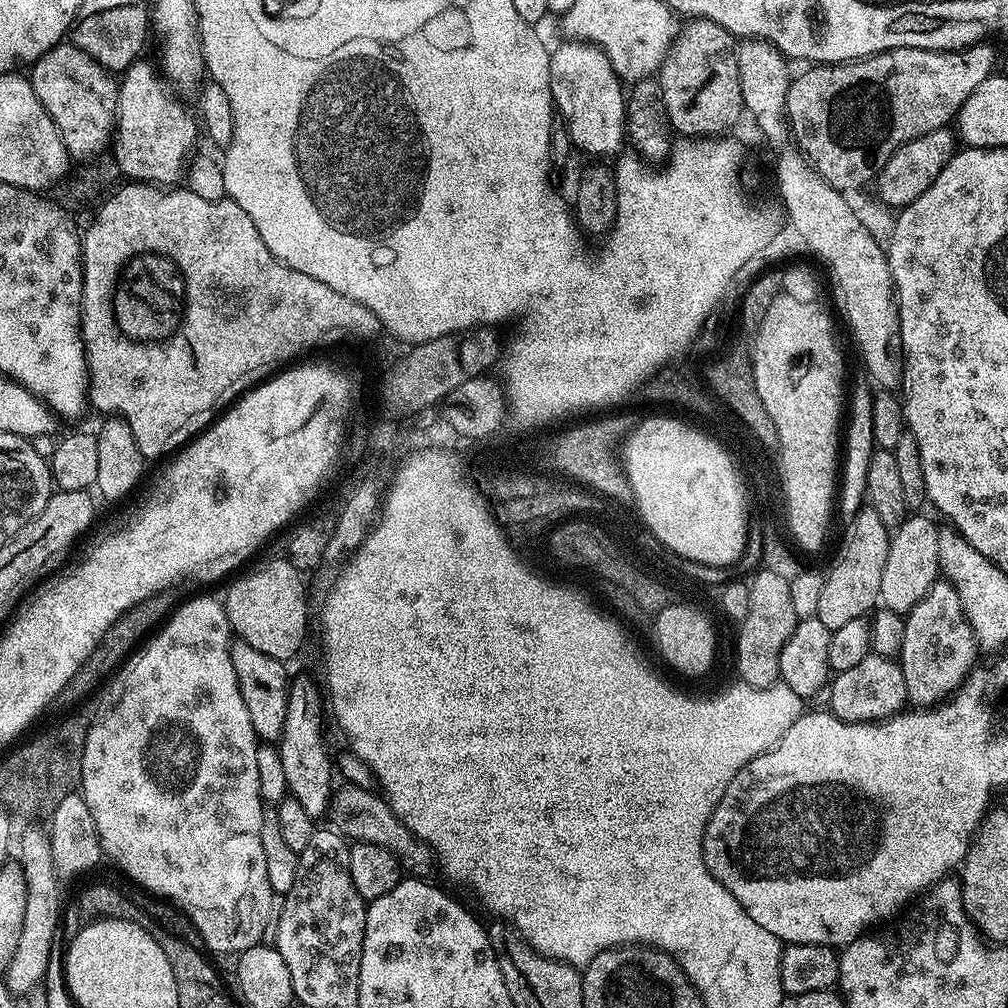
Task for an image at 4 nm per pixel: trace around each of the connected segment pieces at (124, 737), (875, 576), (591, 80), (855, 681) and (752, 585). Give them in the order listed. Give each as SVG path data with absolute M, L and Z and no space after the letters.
M196 596L179 608L180 605L163 621L159 629L161 632L148 645L145 643L139 651L127 657L123 665L123 668L125 667L124 693L121 694L120 701L109 710L105 720L100 720L97 724L95 721L88 729L82 754L82 778L79 791L94 816L103 855L108 860L112 859L134 883L141 884L146 891L173 900L192 919L193 926L200 931L200 936L204 939L203 947L209 953L239 954L263 941L266 918L270 918L274 910L274 904L272 904L274 893L266 878L266 854L262 854L260 837L266 806L258 794L258 758L256 757L258 737L254 730L254 722L250 722L250 714L246 711L246 702L242 702L242 690L238 690L234 662L230 662L230 641L234 633L232 627L228 625L223 603L217 597L215 600L212 596Z
M864 506L855 517L843 525L844 537L840 540L840 549L832 560L832 565L824 572L824 585L822 595L818 601L818 610L814 619L822 622L829 632L838 630L838 626L846 626L855 620L865 619L880 604L880 591L882 590L882 570L886 567L886 554L890 539L889 525L878 518L878 510Z
M567 42L550 52L550 90L552 103L558 116L568 127L572 147L580 152L616 152L626 144L625 107L626 88L616 77L617 69L599 48L587 42Z
M875 654L862 658L862 662L858 662L858 666L854 666L850 670L835 673L827 696L829 702L832 703L830 705L832 715L851 724L867 724L873 720L886 720L889 716L896 715L909 703L909 698L906 694L906 678L902 678L902 670L899 663L895 659Z
M761 567L748 584L750 610L738 624L740 633L736 636L736 668L740 671L739 679L752 688L768 688L780 680L782 646L786 646L798 623L790 602L788 581L774 574L774 570Z

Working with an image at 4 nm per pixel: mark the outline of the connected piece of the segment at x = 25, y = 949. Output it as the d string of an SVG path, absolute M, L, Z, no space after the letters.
M42 827L24 828L18 832L18 863L20 873L26 884L26 914L22 917L22 934L18 938L18 947L10 966L2 973L3 983L8 985L13 994L27 994L31 988L41 987L50 962L50 942L53 941L54 928L62 924L60 919L60 884L54 855L51 854L49 833Z

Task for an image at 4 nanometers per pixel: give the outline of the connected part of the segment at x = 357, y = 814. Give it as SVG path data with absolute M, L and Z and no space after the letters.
M351 786L341 787L341 792L332 797L332 803L326 813L331 827L335 828L341 836L352 842L373 844L390 850L400 861L401 869L412 878L431 877L432 867L437 867L438 861L425 840L419 840L416 835L394 814L387 799L373 790L362 790Z

